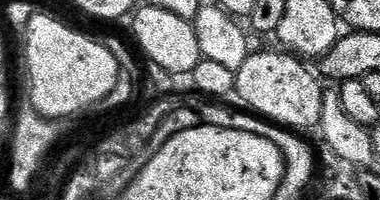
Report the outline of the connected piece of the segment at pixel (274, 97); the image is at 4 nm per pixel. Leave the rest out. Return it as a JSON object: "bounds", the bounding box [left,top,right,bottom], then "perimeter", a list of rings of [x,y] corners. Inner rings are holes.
{"bounds":[236,52,323,131],"perimeter":[[[250,52],[247,63],[239,67],[237,74],[236,96],[241,96],[241,101],[246,110],[260,115],[282,127],[293,131],[301,129],[316,130],[321,124],[323,111],[322,82],[318,74],[308,69],[302,58],[288,52],[277,53]]]}

